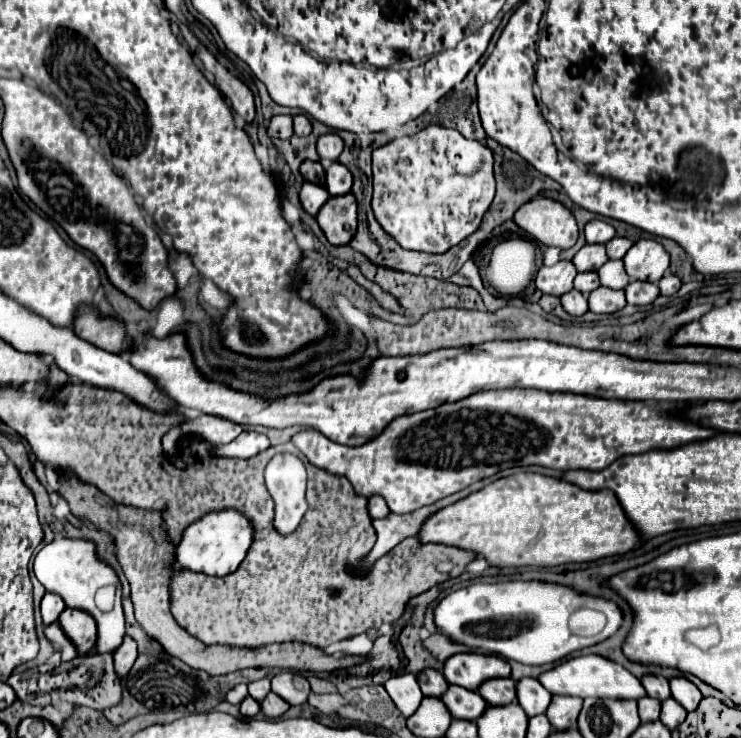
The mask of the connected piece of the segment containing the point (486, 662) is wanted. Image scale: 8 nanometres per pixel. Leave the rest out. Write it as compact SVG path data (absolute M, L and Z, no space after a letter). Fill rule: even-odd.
M455 654L445 662L443 676L449 684L477 690L485 680L507 678L511 668L505 660L485 654Z

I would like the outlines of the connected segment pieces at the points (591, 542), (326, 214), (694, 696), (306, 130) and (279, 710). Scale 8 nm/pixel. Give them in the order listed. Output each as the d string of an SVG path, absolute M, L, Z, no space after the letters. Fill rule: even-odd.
M521 472L511 474L507 478L499 478L487 484L485 488L469 494L467 498L461 498L455 504L437 510L421 524L417 538L421 544L445 544L469 550L477 556L483 556L495 568L547 568L567 562L591 562L605 556L625 554L641 542L635 528L625 518L625 512L617 496L611 490L589 492L565 480L533 472Z
M353 194L331 196L317 214L327 240L335 246L349 244L357 232L357 200Z
M671 678L669 680L671 684L671 696L687 710L687 712L693 712L699 702L701 702L701 692L697 692L697 688L687 680L687 678Z
M303 114L295 116L295 134L297 136L309 136L311 134L311 122L307 116L303 116Z
M269 692L269 694L265 696L265 700L261 702L261 712L263 712L267 718L279 718L287 708L289 708L289 704L287 704L283 698L275 696L273 692Z

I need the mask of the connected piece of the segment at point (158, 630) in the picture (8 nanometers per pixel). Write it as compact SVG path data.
M73 476L59 478L59 492L69 502L71 512L95 524L97 530L107 532L115 542L115 556L123 568L131 584L131 600L135 606L135 618L147 632L147 636L159 640L169 656L175 656L189 664L191 668L205 670L213 676L229 674L243 668L281 668L281 670L295 670L295 672L331 672L337 668L345 668L349 664L357 664L357 656L325 656L321 650L301 644L301 642L287 642L279 648L233 648L233 646L205 646L201 640L187 634L173 618L169 610L169 570L165 570L165 562L173 556L173 546L161 528L163 520L159 512L147 512L133 506L123 506L107 498L103 492L89 484L81 484Z

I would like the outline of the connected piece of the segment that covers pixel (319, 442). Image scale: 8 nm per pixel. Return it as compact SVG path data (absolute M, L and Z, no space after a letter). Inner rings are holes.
M509 388L475 392L473 396L457 402L445 402L437 408L397 416L397 420L391 420L389 428L385 428L381 436L375 436L361 448L345 448L311 428L297 432L291 442L309 458L311 464L325 468L327 472L345 476L357 494L365 498L379 494L385 498L391 512L407 514L421 506L433 504L439 498L455 494L481 478L493 476L513 466L539 464L555 470L603 470L623 454L647 452L651 448L675 448L691 440L711 438L715 434L715 430L711 428L701 428L699 424L689 424L685 420L681 422L677 420L677 416L667 414L669 412L657 402L621 402L603 398L593 400L579 394Z

